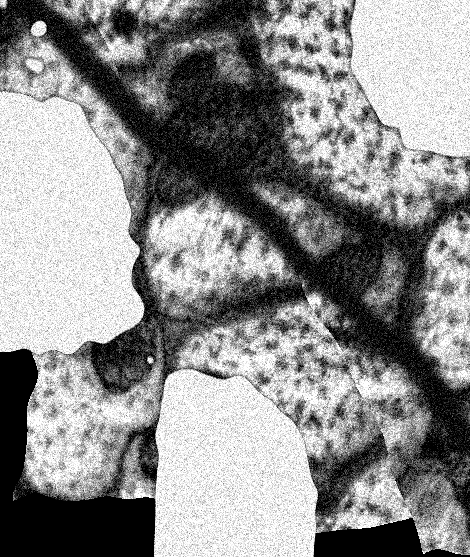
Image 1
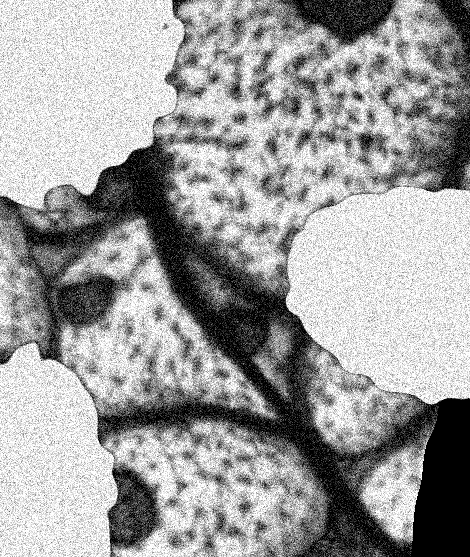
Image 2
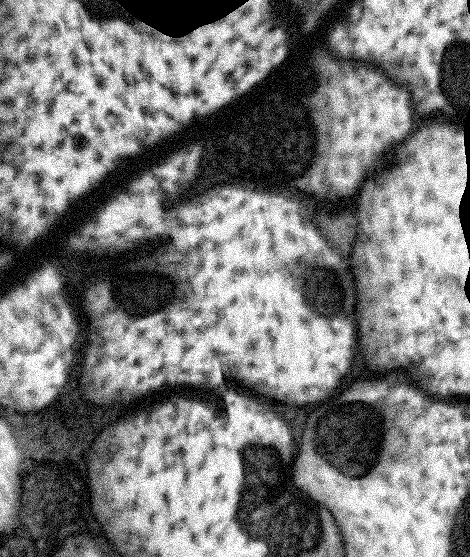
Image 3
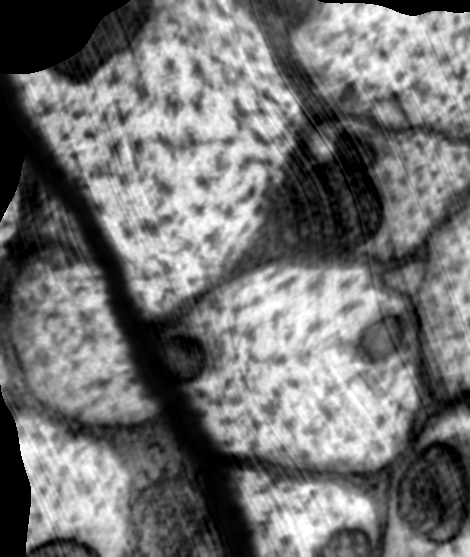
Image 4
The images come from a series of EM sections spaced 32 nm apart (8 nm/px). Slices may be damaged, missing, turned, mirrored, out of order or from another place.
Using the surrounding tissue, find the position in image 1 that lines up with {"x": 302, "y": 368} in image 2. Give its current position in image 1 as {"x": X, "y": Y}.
{"x": 409, "y": 307}

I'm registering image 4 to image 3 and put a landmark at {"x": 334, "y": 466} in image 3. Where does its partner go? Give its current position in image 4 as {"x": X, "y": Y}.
{"x": 423, "y": 532}

